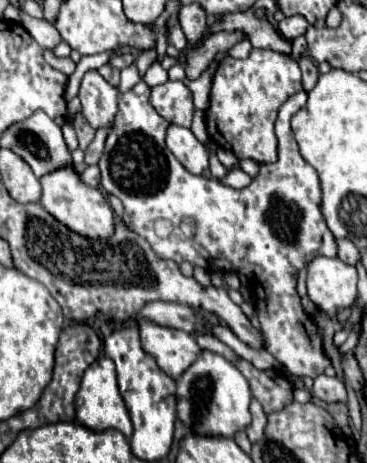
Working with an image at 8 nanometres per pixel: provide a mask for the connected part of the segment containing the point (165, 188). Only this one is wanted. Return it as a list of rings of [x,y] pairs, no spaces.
[[[144,82],[136,84],[132,90],[120,94],[118,114],[114,118],[112,130],[106,138],[106,148],[100,158],[102,170],[102,188],[116,196],[124,204],[124,224],[134,230],[138,236],[146,238],[158,258],[174,260],[174,262],[190,262],[192,266],[202,266],[206,270],[222,270],[222,272],[244,272],[254,276],[256,282],[256,312],[264,332],[266,350],[292,374],[298,378],[304,376],[320,376],[332,364],[324,352],[322,328],[304,312],[300,296],[296,294],[298,272],[314,258],[314,256],[336,256],[334,236],[326,226],[326,220],[320,212],[320,182],[314,168],[300,156],[298,144],[290,130],[290,118],[306,104],[306,92],[298,92],[288,98],[280,110],[274,124],[274,132],[278,138],[278,160],[274,164],[262,164],[260,174],[250,182],[250,186],[236,190],[222,184],[216,178],[194,176],[190,174],[166,148],[164,130],[168,122],[150,108],[148,102],[150,86]]]

